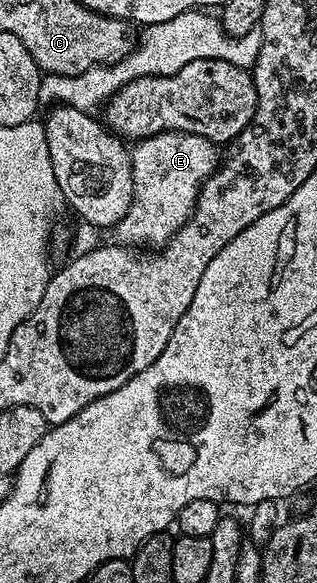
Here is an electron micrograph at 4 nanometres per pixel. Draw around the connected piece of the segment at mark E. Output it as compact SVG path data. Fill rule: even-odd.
M165 130L137 139L129 147L132 164L132 204L112 227L113 241L127 248L161 248L194 215L198 193L219 169L219 147L204 136Z

